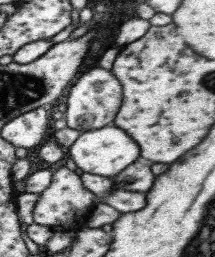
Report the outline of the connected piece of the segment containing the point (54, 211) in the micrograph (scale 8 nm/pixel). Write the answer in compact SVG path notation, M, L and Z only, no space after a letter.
M63 166L52 173L50 185L39 194L39 200L33 208L32 219L36 225L76 231L85 225L91 201L93 194L82 188L80 178L73 171Z

